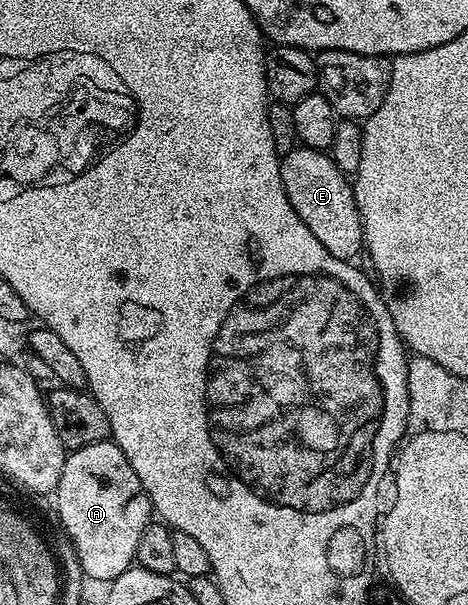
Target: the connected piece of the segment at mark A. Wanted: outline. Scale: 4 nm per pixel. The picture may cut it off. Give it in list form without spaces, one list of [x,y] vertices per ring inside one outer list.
[[[108,439],[89,447],[70,450],[63,458],[61,479],[54,491],[53,500],[57,521],[75,548],[84,578],[91,580],[92,577],[95,581],[110,583],[135,565],[137,542],[141,539],[141,531],[152,524],[153,510],[151,500],[141,487],[141,479],[137,479],[133,467],[129,467],[129,459],[125,459],[121,447],[117,447],[114,441]]]

